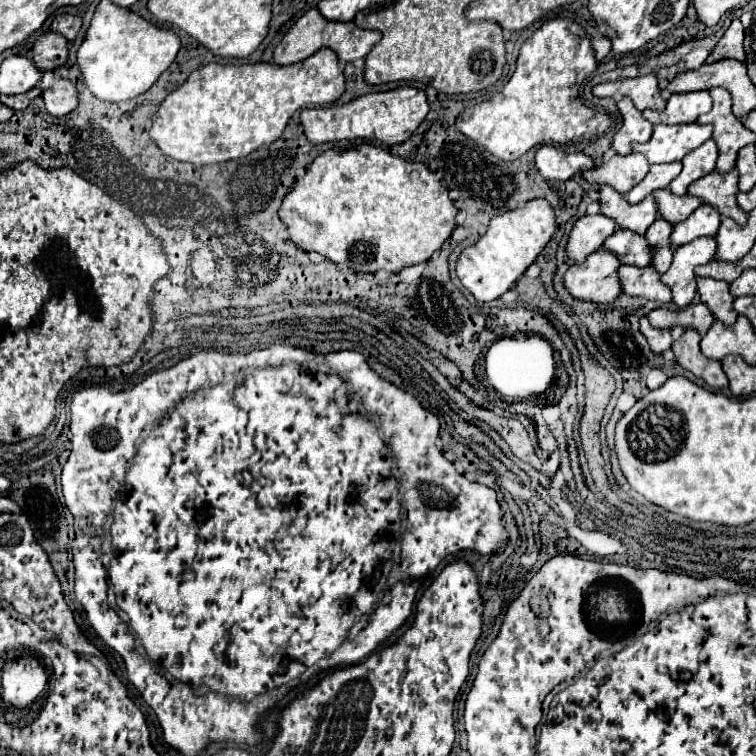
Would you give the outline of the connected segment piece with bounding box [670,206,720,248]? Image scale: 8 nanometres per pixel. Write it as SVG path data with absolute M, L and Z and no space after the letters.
M700 206L684 222L674 226L670 234L670 242L674 248L678 248L696 238L708 238L716 234L718 226L720 226L720 214L714 208Z

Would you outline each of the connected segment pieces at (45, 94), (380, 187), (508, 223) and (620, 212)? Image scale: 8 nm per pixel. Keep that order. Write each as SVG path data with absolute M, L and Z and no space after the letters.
M44 72L40 80L42 100L50 116L64 116L78 104L78 92L74 84L56 72Z
M362 144L358 148L350 148L350 150L326 150L324 154L320 154L306 170L306 174L302 178L298 178L294 182L294 186L290 188L290 192L284 196L282 200L282 206L278 210L278 216L280 220L286 224L288 228L288 234L290 234L290 240L300 246L304 252L316 252L320 256L324 256L328 262L340 266L340 268L350 268L352 272L358 272L358 274L366 274L366 272L376 272L376 270L386 270L386 272L398 272L406 266L414 266L414 264L422 264L426 262L436 250L442 248L442 244L450 238L452 230L456 228L454 224L454 216L456 216L456 208L452 204L452 200L448 198L448 190L440 184L440 180L436 180L436 176L420 162L406 162L398 156L392 156L388 154L386 150L378 148L378 146L372 146L372 144Z
M542 198L530 200L522 208L508 210L504 214L494 216L488 224L488 230L478 238L478 242L464 248L456 260L456 274L462 286L478 302L492 302L500 298L506 290L512 288L512 284L544 250L554 230L556 224L554 224L552 206Z
M600 186L600 208L602 214L616 220L616 224L624 230L632 230L636 234L644 234L646 228L656 220L656 202L652 196L646 196L638 204L628 204L622 194L614 188Z

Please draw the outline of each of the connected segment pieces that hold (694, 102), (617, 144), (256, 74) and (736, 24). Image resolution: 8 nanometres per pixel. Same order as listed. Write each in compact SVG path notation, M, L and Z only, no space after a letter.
M690 92L690 94L672 94L666 102L666 110L660 112L660 124L688 124L712 108L710 94Z
M622 98L618 104L618 112L622 114L622 126L612 138L612 150L616 154L628 154L632 142L648 142L652 136L652 124L642 118L642 114L634 108L628 98Z
M322 48L304 62L290 66L276 66L268 62L258 64L206 64L194 70L188 80L170 92L152 118L150 138L170 158L190 162L194 166L218 164L248 156L252 150L272 144L280 138L292 114L308 106L326 106L340 98L344 92L344 74L338 68L338 56L330 48Z
M732 20L730 28L726 30L726 34L722 36L722 40L716 44L716 48L710 52L710 56L706 58L706 64L724 60L724 58L734 58L744 62L744 28L740 24L740 20Z

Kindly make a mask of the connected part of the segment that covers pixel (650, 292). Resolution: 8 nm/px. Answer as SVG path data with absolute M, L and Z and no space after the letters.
M620 266L618 268L618 282L620 290L626 296L646 296L648 300L670 302L672 294L664 284L660 284L660 274L652 272L650 266L636 268L636 266Z

